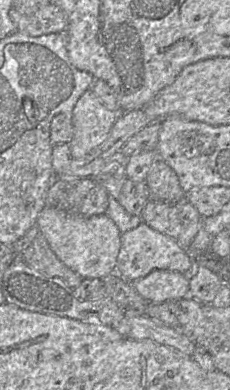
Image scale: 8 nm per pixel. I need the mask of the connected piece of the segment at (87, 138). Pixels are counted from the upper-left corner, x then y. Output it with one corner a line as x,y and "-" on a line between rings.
92,87
86,90
72,111
73,137
69,142
72,158
84,158
100,146
121,113
108,109

